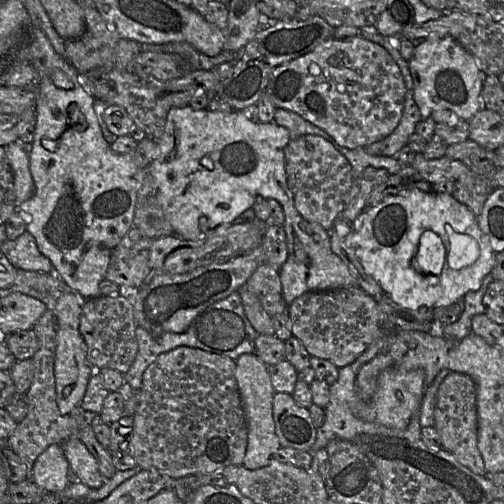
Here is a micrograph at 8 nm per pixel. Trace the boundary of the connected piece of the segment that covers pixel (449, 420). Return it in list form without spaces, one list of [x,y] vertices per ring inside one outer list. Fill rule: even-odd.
[[[450,372],[440,384],[434,411],[434,427],[440,435],[442,448],[450,452],[455,459],[474,474],[485,476],[486,468],[478,448],[477,387],[467,374]]]

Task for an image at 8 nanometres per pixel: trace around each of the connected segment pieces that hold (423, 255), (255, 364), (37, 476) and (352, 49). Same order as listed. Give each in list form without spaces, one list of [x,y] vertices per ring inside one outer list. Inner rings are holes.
[[[425,231],[419,239],[414,263],[426,274],[441,273],[445,261],[445,247],[441,238],[432,231]]]
[[[254,353],[242,354],[237,358],[234,375],[247,426],[247,448],[243,466],[249,470],[256,470],[268,465],[273,454],[281,447],[273,418],[275,390],[271,383],[268,365]]]
[[[53,444],[36,459],[31,480],[46,493],[60,493],[72,483],[72,473],[62,444]]]
[[[359,36],[328,39],[311,52],[275,68],[266,90],[276,108],[294,112],[324,130],[339,145],[357,149],[379,141],[398,126],[406,87],[389,52]]]

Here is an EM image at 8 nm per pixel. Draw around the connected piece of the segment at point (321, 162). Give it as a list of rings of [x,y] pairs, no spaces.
[[[302,135],[285,148],[287,184],[300,215],[328,231],[348,205],[348,195],[354,180],[349,161],[327,140],[317,135]]]

